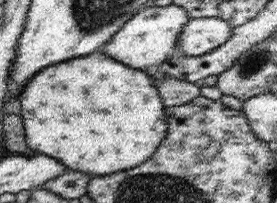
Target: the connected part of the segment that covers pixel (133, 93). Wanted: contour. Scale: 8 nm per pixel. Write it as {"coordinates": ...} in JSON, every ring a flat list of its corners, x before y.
{"coordinates":[[100,52,86,58,74,58,74,62,46,66,46,70,28,82,20,102,28,146,60,160,66,168,94,176,128,170,146,162,167,135,165,106,153,78,146,70,134,70]]}

